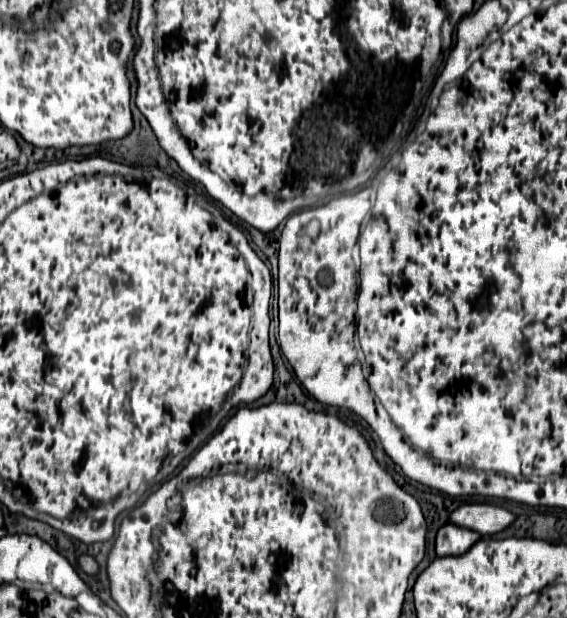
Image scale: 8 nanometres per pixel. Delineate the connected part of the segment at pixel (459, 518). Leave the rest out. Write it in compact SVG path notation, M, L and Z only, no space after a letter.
M464 504L450 514L450 522L468 530L476 530L478 534L496 534L506 530L516 516L502 506L494 504Z

